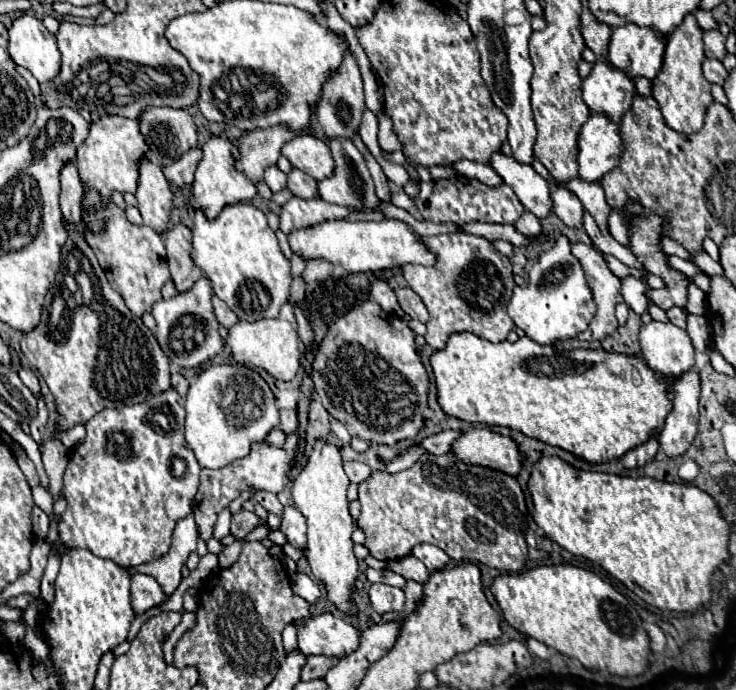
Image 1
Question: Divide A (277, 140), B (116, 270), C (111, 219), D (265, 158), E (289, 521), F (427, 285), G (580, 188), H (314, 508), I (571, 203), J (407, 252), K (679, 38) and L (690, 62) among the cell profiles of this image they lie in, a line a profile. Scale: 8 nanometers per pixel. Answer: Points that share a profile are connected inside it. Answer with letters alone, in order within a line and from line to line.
A D
B C
E
F
G
H
I
J
K L

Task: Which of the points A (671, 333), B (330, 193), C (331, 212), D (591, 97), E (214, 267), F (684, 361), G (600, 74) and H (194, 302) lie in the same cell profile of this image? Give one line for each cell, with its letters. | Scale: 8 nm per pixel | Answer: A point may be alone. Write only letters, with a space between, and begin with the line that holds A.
A F
B
C
D G
E
H

